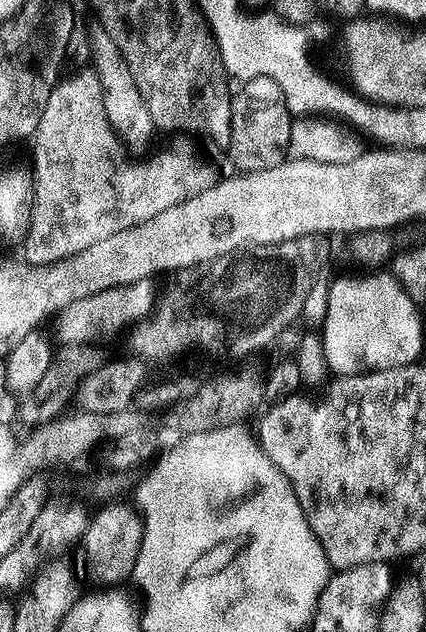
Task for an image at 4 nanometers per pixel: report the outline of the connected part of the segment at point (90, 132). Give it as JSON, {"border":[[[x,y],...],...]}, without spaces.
{"border":[[[86,71],[79,72],[76,76],[71,76],[68,80],[63,80],[60,84],[56,83],[52,87],[49,102],[45,102],[45,110],[41,114],[41,122],[37,122],[37,130],[33,137],[33,143],[35,143],[33,144],[34,192],[32,194],[31,225],[28,227],[28,232],[21,243],[21,250],[25,254],[23,256],[24,261],[29,264],[47,265],[52,260],[59,259],[60,256],[72,256],[81,250],[86,250],[88,246],[93,246],[93,242],[101,242],[101,238],[109,238],[109,234],[129,230],[129,226],[137,226],[149,218],[153,218],[153,214],[161,214],[161,210],[169,210],[169,206],[177,206],[181,202],[185,202],[190,196],[201,194],[206,188],[210,188],[212,184],[216,183],[217,180],[214,170],[203,161],[202,154],[187,141],[190,140],[187,138],[180,139],[183,140],[180,144],[175,144],[172,148],[167,148],[164,152],[149,157],[148,160],[127,160],[126,154],[128,155],[128,153],[107,120],[105,106],[103,105],[103,93],[97,90],[99,80],[94,71]]]}

